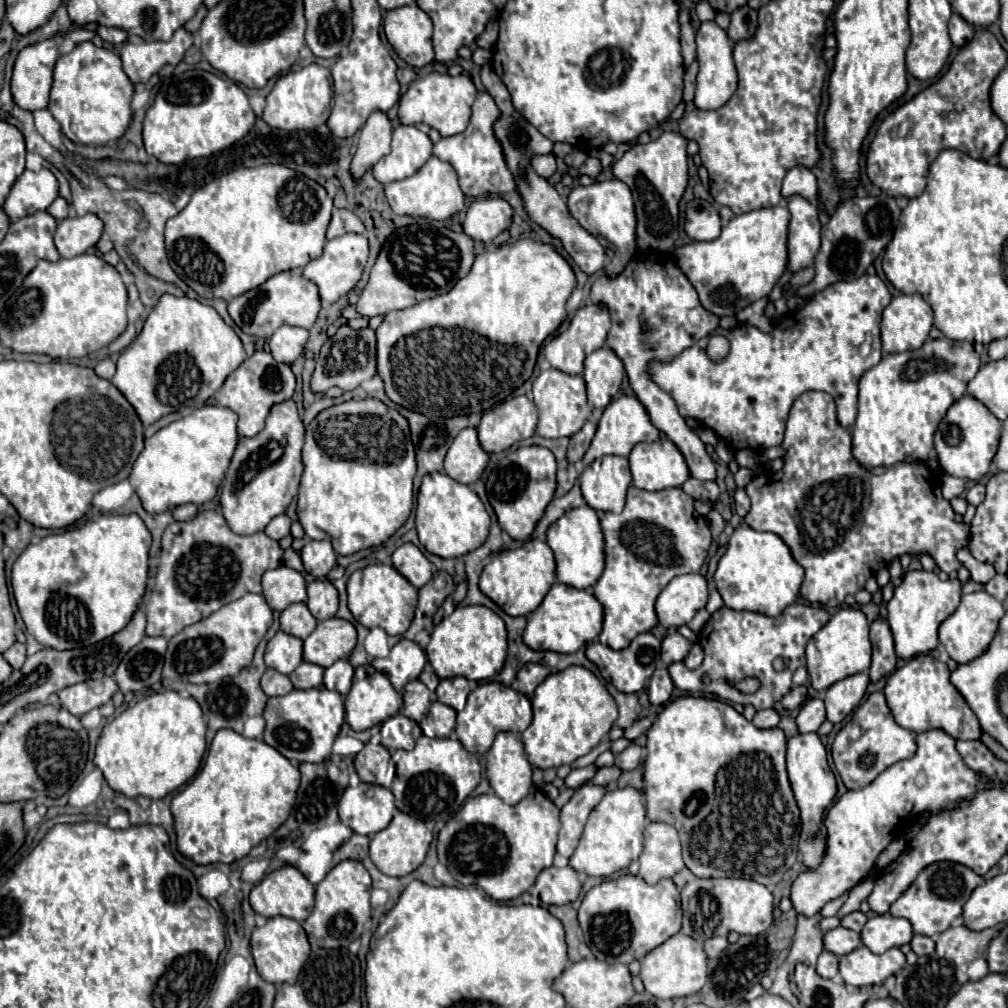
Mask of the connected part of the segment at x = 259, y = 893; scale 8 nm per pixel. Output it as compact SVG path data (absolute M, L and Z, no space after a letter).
M283 865L281 869L271 871L261 883L257 883L251 889L249 901L251 901L253 911L263 915L263 917L283 915L283 917L289 917L289 919L295 919L295 921L303 921L313 911L313 901L315 901L313 893L315 893L315 887L303 877L303 873L297 867Z

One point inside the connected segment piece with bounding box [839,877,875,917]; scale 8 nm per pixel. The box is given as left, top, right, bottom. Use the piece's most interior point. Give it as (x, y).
(858, 894)

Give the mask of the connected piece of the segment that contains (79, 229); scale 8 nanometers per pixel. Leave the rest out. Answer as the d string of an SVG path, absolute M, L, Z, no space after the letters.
M97 215L63 219L55 231L55 247L61 257L75 257L93 247L103 233L103 223Z

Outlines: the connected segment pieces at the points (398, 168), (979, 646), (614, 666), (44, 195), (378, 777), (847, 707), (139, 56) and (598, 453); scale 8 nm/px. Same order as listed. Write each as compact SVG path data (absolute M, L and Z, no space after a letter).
M397 125L393 131L391 153L373 165L373 177L385 185L407 179L431 157L431 149L433 143L427 133L413 125Z
M985 589L963 595L959 607L941 623L939 641L955 663L969 663L987 649L989 641L997 633L997 623L1003 617L1003 613L1005 613L1003 605L995 597L991 597Z
M641 633L631 641L629 647L625 647L621 651L615 651L615 649L611 649L599 641L593 641L587 645L585 655L591 663L597 665L597 669L601 671L601 677L605 681L609 681L617 691L637 693L645 687L645 683L653 675L653 671L657 667L657 659L659 659L659 649L661 649L661 641L653 633Z
M25 169L25 173L15 181L3 211L9 221L15 223L21 217L45 211L57 195L57 179L49 169L41 169L37 173Z
M367 743L355 755L355 769L361 781L389 788L395 778L396 768L391 754L383 745Z
M855 673L851 677L845 677L843 681L837 681L831 685L825 695L825 707L827 707L827 719L831 723L841 723L845 721L853 709L859 705L859 701L865 695L865 689L869 685L869 673Z
M181 27L175 31L171 41L151 41L151 43L123 43L121 61L123 71L131 83L147 83L163 65L177 65L183 61L185 49L189 49L193 37Z
M619 397L613 403L609 403L597 423L597 433L591 441L591 447L587 449L585 457L583 457L583 465L589 465L591 461L605 457L605 455L619 455L619 457L627 457L631 453L631 449L641 443L641 441L657 441L661 437L659 429L649 421L649 415L645 411L645 407L637 401L637 397Z

